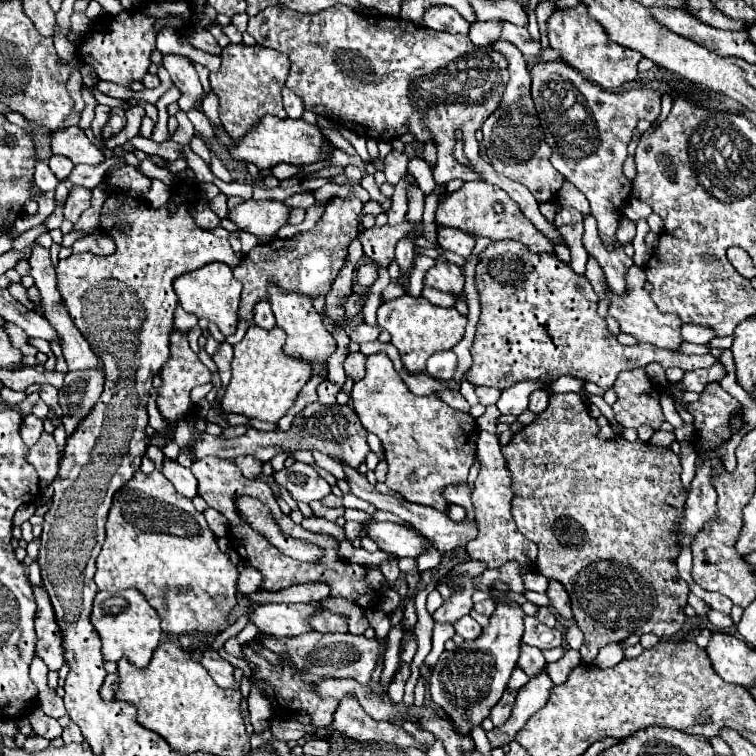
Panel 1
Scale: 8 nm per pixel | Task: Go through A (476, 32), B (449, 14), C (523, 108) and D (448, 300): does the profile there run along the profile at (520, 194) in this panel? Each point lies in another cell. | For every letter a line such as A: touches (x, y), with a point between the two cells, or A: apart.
A: touches (476, 44)
B: touches (445, 30)
C: touches (506, 83)
D: apart

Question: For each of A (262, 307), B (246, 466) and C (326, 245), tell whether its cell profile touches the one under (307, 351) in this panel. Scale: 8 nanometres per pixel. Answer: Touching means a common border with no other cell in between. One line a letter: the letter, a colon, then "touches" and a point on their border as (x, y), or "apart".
A: touches (272, 312)
B: apart
C: touches (285, 292)

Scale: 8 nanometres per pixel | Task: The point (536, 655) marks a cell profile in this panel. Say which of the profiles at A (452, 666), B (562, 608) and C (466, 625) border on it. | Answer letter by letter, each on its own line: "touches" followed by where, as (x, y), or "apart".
A: touches (519, 653)
B: apart
C: apart

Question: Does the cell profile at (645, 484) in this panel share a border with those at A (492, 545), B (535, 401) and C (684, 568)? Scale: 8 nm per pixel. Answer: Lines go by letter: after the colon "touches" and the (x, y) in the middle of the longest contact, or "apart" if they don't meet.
A: touches (512, 513)
B: touches (546, 405)
C: touches (678, 571)

